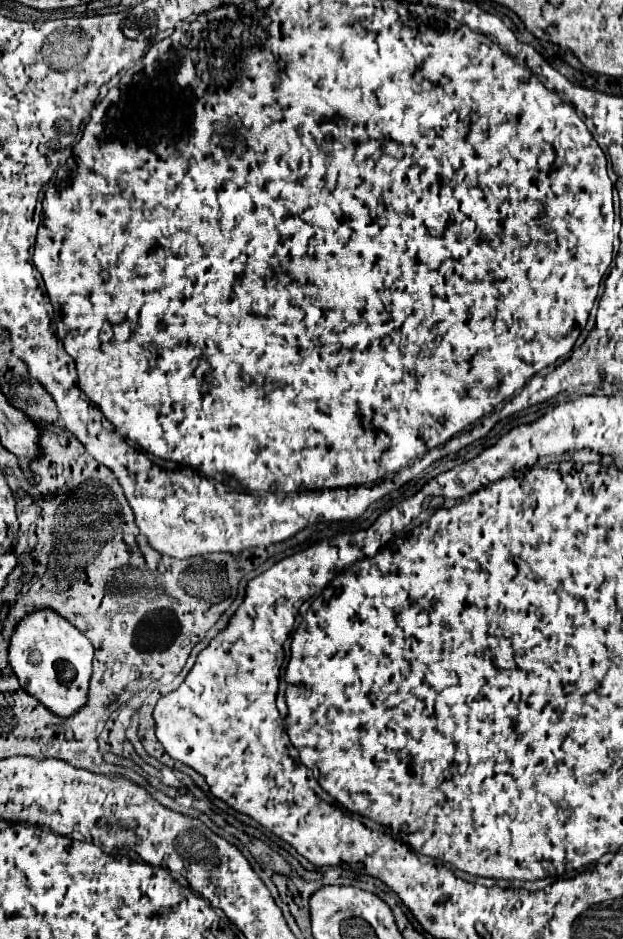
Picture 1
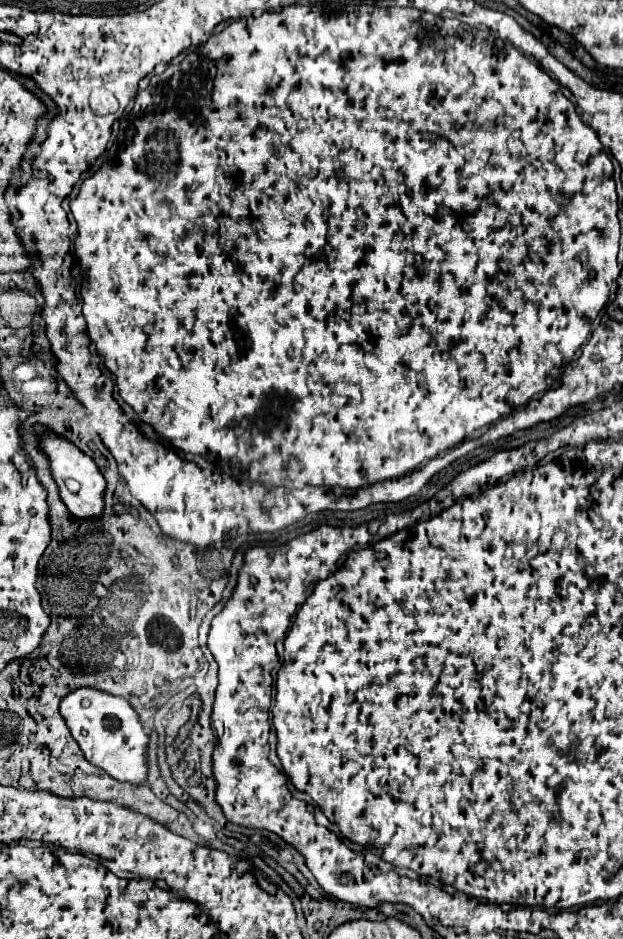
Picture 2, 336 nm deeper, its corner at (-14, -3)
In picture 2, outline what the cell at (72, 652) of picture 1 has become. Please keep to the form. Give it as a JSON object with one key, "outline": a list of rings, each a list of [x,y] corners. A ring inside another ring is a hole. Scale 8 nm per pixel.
{"outline":[[[80,688],[62,700],[60,714],[64,716],[88,762],[102,768],[120,782],[140,786],[148,780],[148,734],[144,732],[140,718],[128,700],[92,688]]]}

